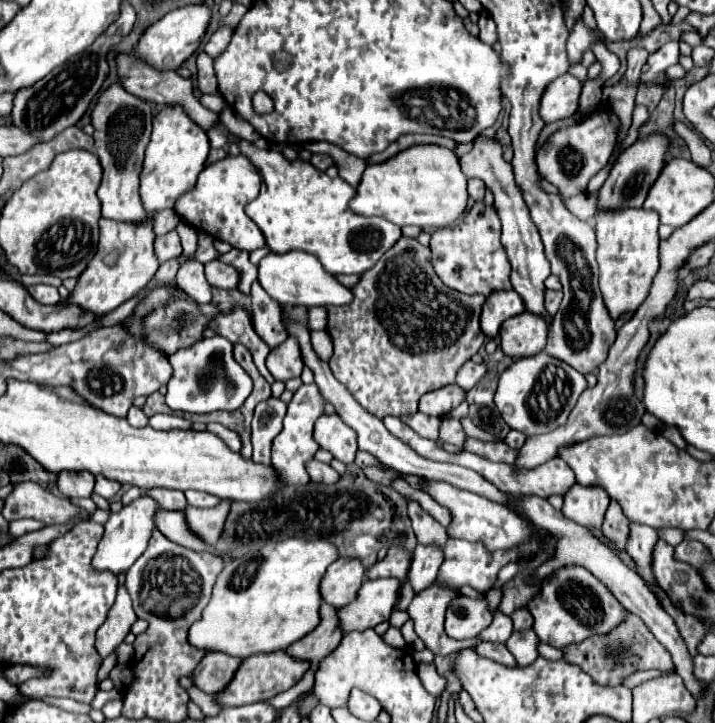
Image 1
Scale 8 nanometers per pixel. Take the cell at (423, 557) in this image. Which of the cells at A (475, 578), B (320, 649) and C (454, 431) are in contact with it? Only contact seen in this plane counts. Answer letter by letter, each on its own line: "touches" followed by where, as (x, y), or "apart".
A: touches (440, 566)
B: apart
C: apart

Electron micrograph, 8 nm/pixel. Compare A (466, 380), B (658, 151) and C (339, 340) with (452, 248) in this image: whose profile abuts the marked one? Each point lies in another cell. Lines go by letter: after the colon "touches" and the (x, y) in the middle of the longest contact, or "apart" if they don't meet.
A: apart
B: apart
C: touches (446, 284)

